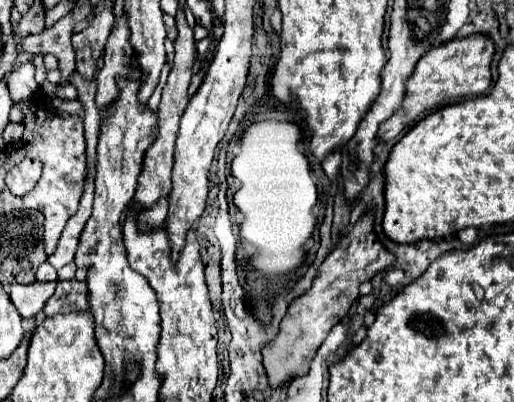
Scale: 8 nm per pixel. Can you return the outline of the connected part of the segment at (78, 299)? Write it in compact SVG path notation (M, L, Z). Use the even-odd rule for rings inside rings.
M69 279L69 281L57 281L57 289L53 297L45 303L45 315L57 315L57 313L79 313L89 309L89 303L85 301L85 281Z

